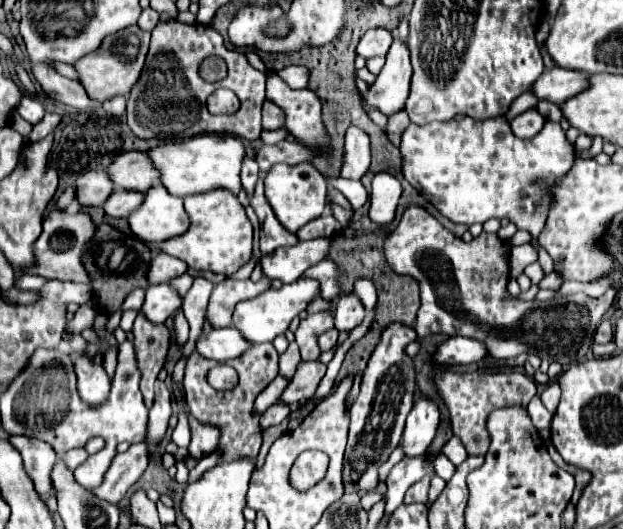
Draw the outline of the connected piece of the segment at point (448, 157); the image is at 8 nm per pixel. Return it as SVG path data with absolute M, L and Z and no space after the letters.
M469 117L447 123L409 125L401 135L401 155L405 159L405 179L455 223L485 223L495 217L509 217L517 229L539 237L545 227L545 211L553 195L547 193L531 209L525 207L525 191L531 185L555 187L571 169L573 145L565 139L559 123L547 121L533 139L519 139L511 133L505 117L473 121Z

